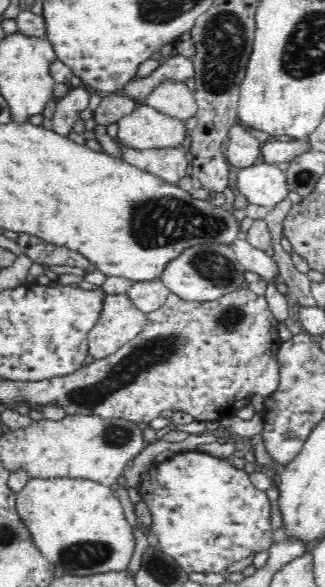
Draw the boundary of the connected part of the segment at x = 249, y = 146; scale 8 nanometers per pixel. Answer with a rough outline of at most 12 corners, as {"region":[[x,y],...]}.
{"region":[[234,125],[225,158],[232,170],[256,164],[258,138]]}

